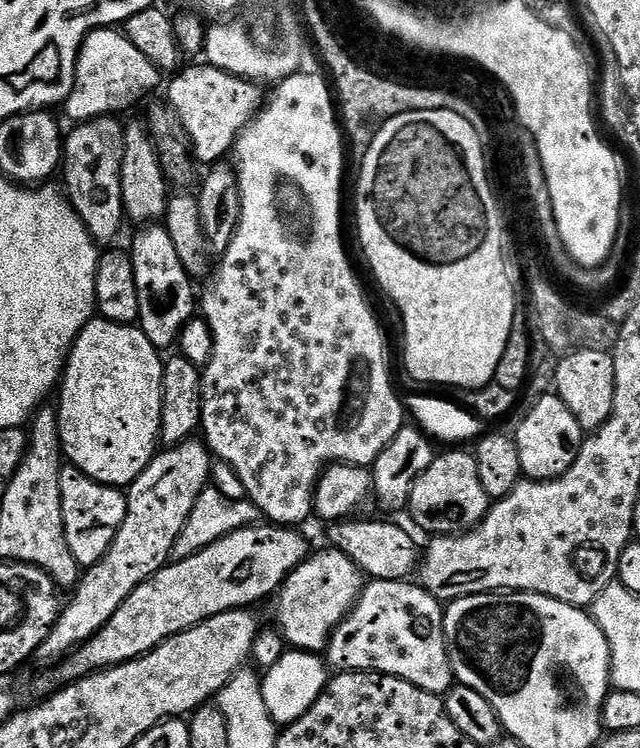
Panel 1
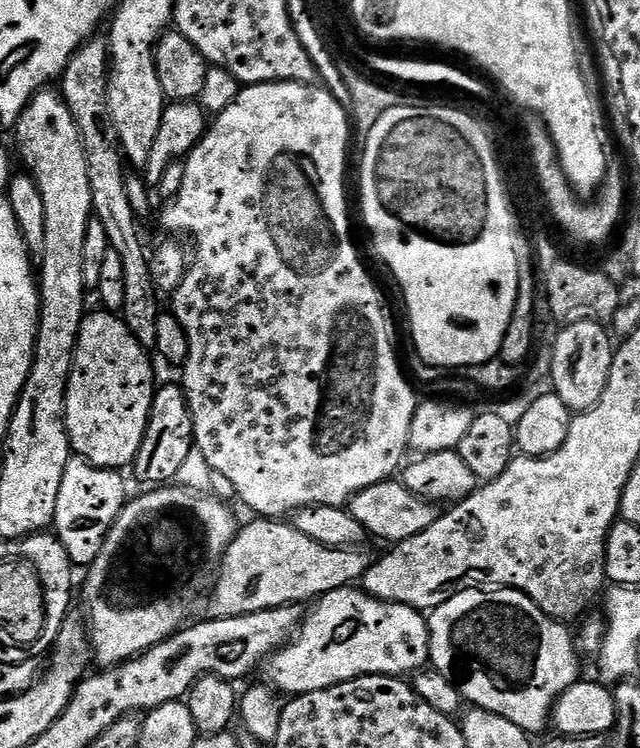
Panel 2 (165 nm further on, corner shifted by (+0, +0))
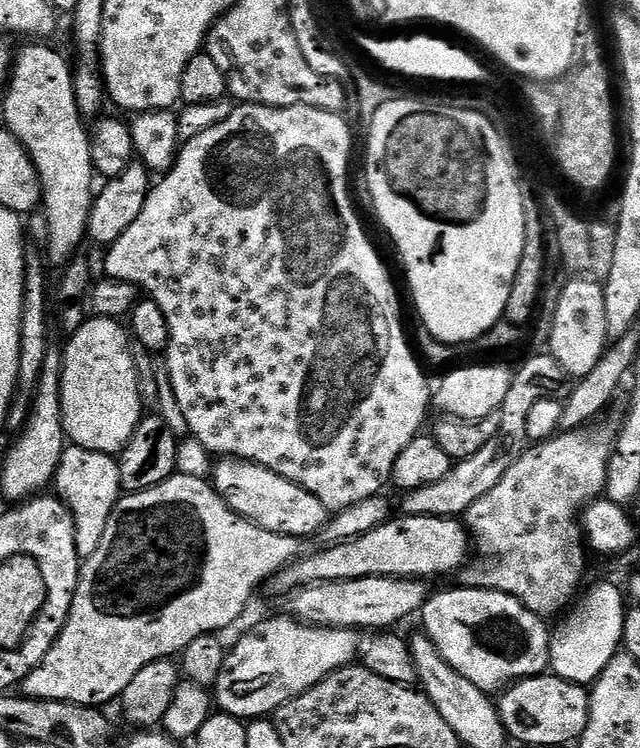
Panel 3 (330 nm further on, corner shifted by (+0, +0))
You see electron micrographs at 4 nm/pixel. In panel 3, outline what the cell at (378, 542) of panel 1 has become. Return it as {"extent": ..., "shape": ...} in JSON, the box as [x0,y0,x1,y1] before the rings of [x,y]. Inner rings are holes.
{"extent":[210,459,330,538],"shape":[[[217,459],[210,483],[217,494],[228,503],[230,510],[279,536],[307,538],[315,532],[317,535],[323,533],[330,519],[330,509],[321,500],[314,498],[314,494],[274,474],[274,470],[266,470],[266,466],[258,466],[249,460]]]}

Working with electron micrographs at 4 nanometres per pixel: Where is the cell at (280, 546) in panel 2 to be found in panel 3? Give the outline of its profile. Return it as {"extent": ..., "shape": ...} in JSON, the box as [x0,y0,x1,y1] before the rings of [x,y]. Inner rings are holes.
{"extent":[274,514,470,594],"shape":[[[405,514],[398,516],[397,520],[396,517],[390,518],[382,526],[358,538],[321,547],[321,552],[312,552],[309,556],[307,553],[303,558],[293,560],[287,568],[276,573],[274,585],[278,591],[292,594],[310,584],[325,584],[335,580],[357,580],[371,576],[396,576],[400,580],[448,576],[451,572],[459,573],[469,563],[470,533],[459,519]]]}

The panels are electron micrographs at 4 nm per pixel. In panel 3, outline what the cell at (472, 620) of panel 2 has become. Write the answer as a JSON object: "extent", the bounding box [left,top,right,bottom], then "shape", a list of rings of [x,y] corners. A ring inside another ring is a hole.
{"extent":[422,586,550,694],"shape":[[[455,586],[449,592],[440,592],[429,595],[428,600],[424,603],[422,609],[422,617],[424,616],[423,631],[434,642],[440,657],[447,662],[454,670],[458,670],[458,674],[462,674],[462,678],[470,678],[470,682],[474,682],[474,686],[478,686],[483,692],[489,694],[499,693],[508,687],[509,684],[515,684],[517,680],[525,680],[531,676],[542,676],[549,671],[550,668],[550,628],[541,617],[536,616],[527,606],[520,600],[513,598],[508,592],[494,592],[491,588],[470,588],[467,586]]]}

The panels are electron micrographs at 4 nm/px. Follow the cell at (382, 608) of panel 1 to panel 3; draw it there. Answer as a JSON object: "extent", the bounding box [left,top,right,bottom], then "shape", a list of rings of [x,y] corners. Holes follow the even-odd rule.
{"extent":[214,615,362,722],"shape":[[[291,615],[264,620],[252,628],[227,653],[224,669],[214,685],[214,704],[219,711],[228,712],[248,722],[253,718],[271,717],[286,702],[298,698],[322,682],[331,672],[349,667],[357,659],[362,647],[361,637],[350,628],[317,628],[315,624],[302,624]]]}

